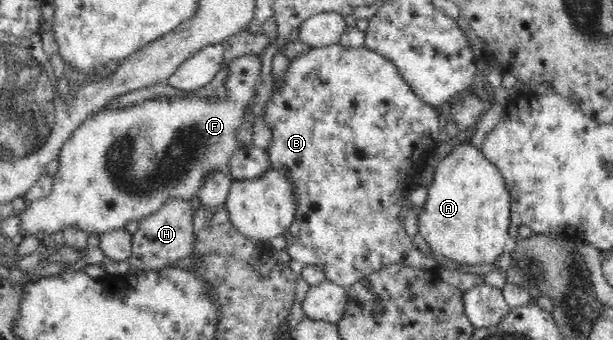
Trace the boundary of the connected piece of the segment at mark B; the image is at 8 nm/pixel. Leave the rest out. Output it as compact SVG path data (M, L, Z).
M336 43L333 45L318 47L318 48L309 48L307 53L303 53L303 55L299 55L299 57L295 57L295 61L291 58L289 61L289 67L287 67L287 75L285 75L285 81L281 81L281 85L276 85L275 89L273 89L273 96L272 100L265 105L262 109L263 118L267 122L269 129L271 130L271 145L266 149L268 153L268 160L270 161L270 167L273 169L286 169L286 173L290 177L290 182L293 186L293 194L295 194L295 206L296 207L296 214L293 218L292 224L290 225L287 231L283 232L283 237L287 238L286 241L286 252L290 255L291 259L295 261L301 261L304 263L305 266L315 266L319 268L325 274L327 280L336 283L337 285L341 285L344 288L349 287L351 284L354 284L356 281L362 280L366 275L377 271L379 268L387 267L387 265L393 264L405 264L410 265L414 268L427 268L427 269L436 269L438 267L437 262L433 260L433 258L425 256L422 252L417 250L415 245L412 242L412 239L409 238L405 234L405 226L404 220L401 220L401 209L403 209L403 203L405 203L405 199L408 198L409 193L412 191L413 183L417 183L417 181L431 181L431 171L435 171L435 167L431 169L431 161L433 161L433 157L431 157L431 150L437 147L439 143L439 131L442 130L444 120L440 116L440 111L435 107L431 107L428 104L425 104L413 90L411 90L411 86L407 85L407 82L403 80L401 74L399 74L399 70L395 68L395 65L388 61L387 58L379 55L379 53L373 52L370 49L365 47L344 47L341 43Z

